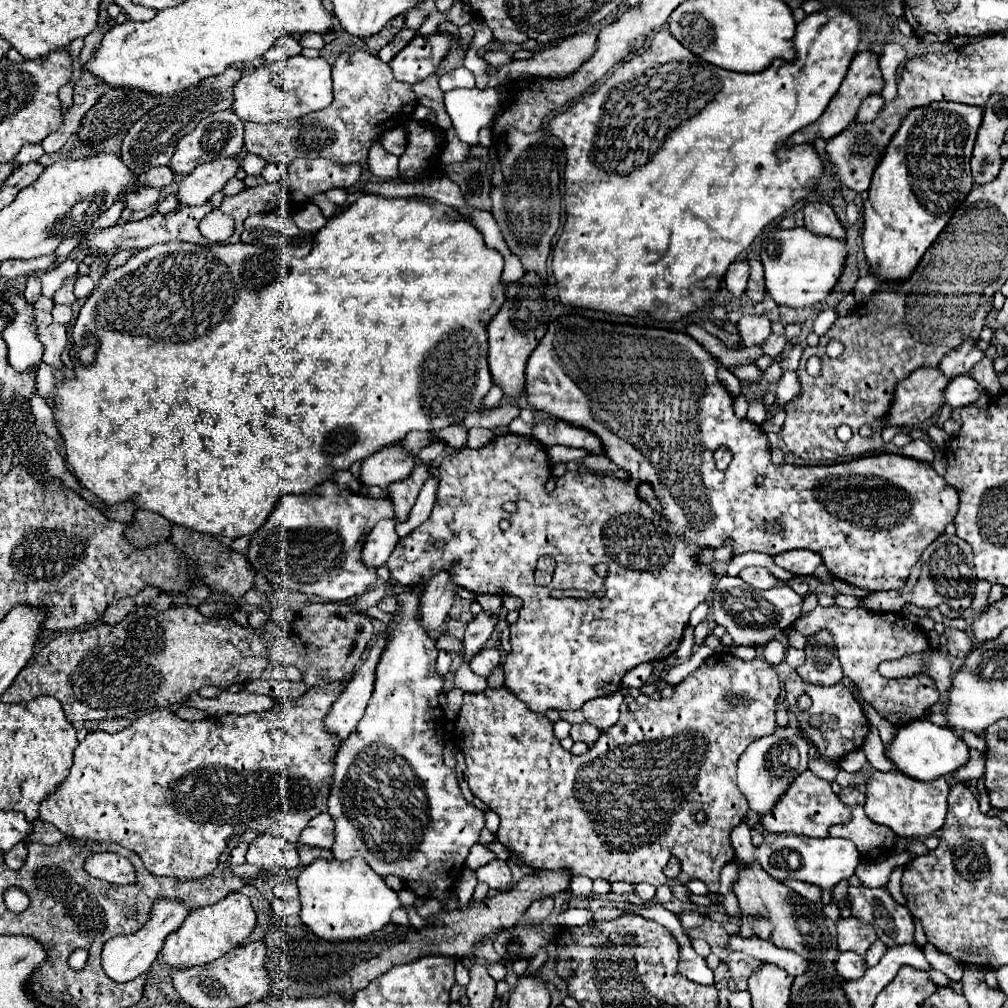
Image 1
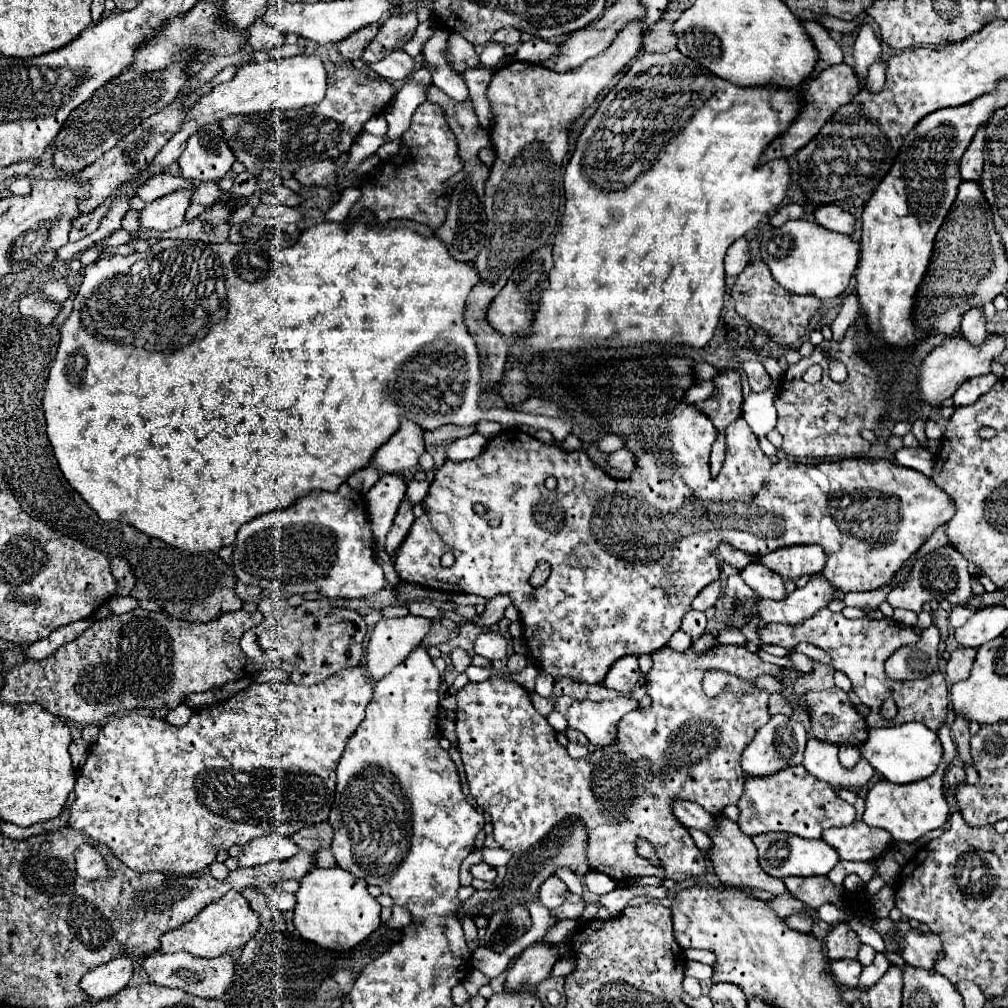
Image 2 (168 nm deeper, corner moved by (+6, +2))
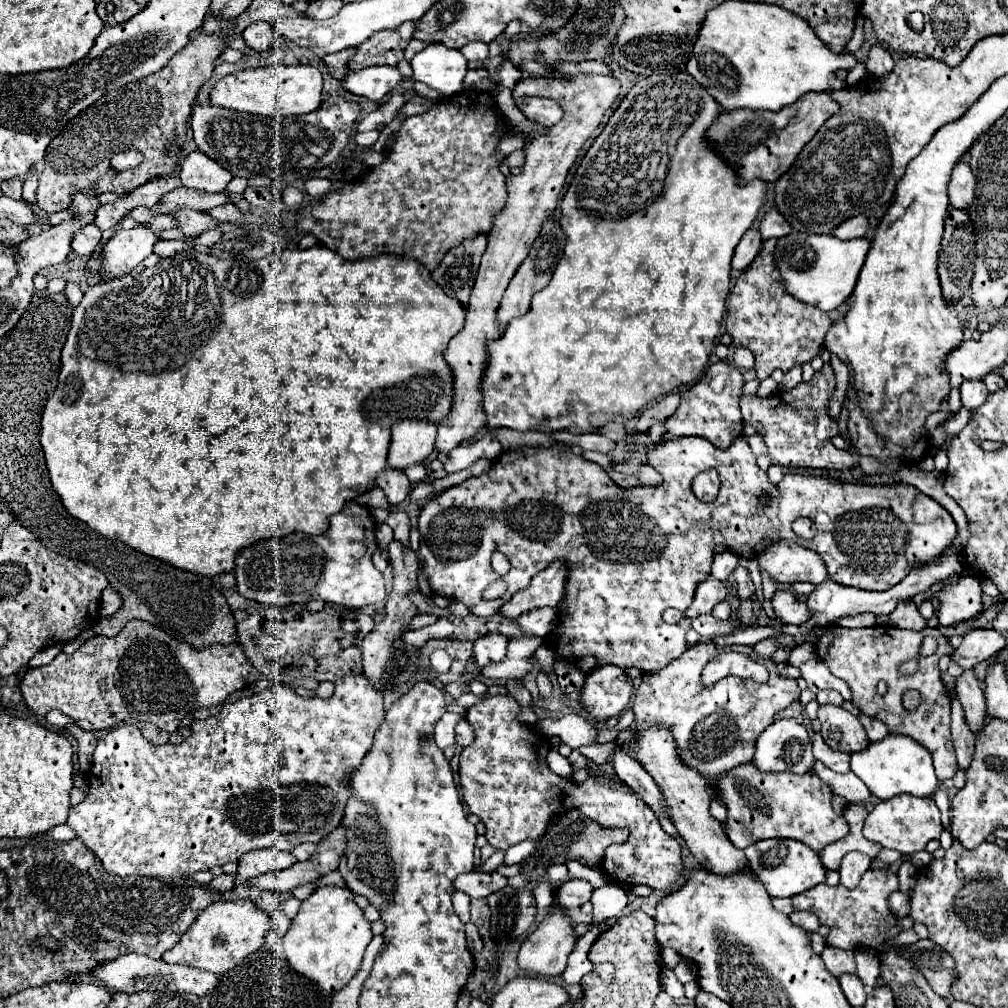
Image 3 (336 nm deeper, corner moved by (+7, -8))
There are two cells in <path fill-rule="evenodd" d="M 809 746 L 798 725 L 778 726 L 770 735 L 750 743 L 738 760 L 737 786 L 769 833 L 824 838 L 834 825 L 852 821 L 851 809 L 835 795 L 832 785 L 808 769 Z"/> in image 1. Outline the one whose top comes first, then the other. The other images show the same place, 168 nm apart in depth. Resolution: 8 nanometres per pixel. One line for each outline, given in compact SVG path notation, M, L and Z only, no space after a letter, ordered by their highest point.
M798 725L778 726L770 735L755 739L738 760L737 786L750 809L762 816L771 811L776 800L787 791L794 779L808 768L810 742Z
M808 768L789 785L787 791L779 796L771 811L760 816L760 825L769 833L795 833L804 837L824 838L834 825L844 825L852 821L851 809L833 792L831 784L819 779Z

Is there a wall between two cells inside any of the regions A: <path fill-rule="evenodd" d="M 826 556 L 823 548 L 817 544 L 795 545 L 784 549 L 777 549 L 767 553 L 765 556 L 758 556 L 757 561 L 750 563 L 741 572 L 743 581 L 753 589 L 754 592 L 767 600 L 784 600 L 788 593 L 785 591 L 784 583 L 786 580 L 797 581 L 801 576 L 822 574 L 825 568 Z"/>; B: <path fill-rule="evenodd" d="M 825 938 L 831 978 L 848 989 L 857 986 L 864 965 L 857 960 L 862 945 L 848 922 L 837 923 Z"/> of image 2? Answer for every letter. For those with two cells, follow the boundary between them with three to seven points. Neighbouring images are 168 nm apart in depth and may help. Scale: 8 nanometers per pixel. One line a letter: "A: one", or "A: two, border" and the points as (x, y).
A: two, border (756, 561), (764, 564), (785, 580)
B: two, border (856, 958), (836, 958), (829, 961)

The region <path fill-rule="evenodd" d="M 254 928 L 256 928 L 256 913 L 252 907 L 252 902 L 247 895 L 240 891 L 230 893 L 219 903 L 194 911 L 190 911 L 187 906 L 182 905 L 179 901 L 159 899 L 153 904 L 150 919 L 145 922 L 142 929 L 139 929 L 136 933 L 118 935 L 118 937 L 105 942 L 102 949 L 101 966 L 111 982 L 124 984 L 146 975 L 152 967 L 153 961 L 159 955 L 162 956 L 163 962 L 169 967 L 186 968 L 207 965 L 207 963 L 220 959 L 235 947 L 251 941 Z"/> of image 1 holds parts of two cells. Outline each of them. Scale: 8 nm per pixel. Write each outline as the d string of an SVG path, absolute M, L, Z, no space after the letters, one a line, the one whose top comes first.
M235 891L219 903L191 910L179 929L166 937L160 956L169 967L207 965L220 959L235 947L251 941L254 928L256 928L256 913L251 900L243 892Z
M172 899L156 900L150 919L145 922L142 929L139 929L136 933L118 935L118 937L105 942L101 957L101 966L105 975L111 979L111 982L118 984L131 982L137 977L146 975L152 967L153 961L160 955L166 937L179 929L189 912L189 908L179 901Z

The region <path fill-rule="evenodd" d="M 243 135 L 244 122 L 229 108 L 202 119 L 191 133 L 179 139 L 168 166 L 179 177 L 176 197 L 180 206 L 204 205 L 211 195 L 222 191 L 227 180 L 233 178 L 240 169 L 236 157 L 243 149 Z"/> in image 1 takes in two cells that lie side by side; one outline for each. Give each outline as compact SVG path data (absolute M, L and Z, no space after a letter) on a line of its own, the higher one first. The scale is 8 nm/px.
M232 108L218 111L213 115L207 116L198 123L197 127L183 136L178 141L178 146L175 148L174 155L168 165L177 177L182 177L191 173L197 166L202 166L203 163L214 162L226 158L236 158L243 149L244 140L244 122L233 113Z
M226 158L203 163L191 173L179 177L179 190L176 197L180 206L195 207L204 205L211 195L222 191L227 180L233 178L240 164L237 158Z

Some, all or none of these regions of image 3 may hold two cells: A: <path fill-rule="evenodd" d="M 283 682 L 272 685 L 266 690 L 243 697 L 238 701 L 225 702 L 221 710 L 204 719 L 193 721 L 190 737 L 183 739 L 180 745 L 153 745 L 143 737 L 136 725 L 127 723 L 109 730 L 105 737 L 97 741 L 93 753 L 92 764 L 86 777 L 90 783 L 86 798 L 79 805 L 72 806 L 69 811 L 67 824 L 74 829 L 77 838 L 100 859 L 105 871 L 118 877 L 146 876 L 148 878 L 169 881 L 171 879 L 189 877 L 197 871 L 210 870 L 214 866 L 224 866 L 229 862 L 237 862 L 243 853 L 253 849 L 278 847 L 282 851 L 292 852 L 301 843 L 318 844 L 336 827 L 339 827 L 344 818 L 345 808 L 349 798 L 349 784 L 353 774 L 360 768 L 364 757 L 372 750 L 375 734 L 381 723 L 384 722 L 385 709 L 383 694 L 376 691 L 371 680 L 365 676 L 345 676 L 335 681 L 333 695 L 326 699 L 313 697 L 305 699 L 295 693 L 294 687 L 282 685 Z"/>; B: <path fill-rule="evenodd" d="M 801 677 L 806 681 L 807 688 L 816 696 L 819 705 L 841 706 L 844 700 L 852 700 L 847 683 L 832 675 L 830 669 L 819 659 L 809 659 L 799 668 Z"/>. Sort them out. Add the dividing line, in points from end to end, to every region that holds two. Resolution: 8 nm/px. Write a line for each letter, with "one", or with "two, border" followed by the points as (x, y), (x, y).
A: one
B: two, border (815, 694), (823, 689), (834, 689), (844, 699)

